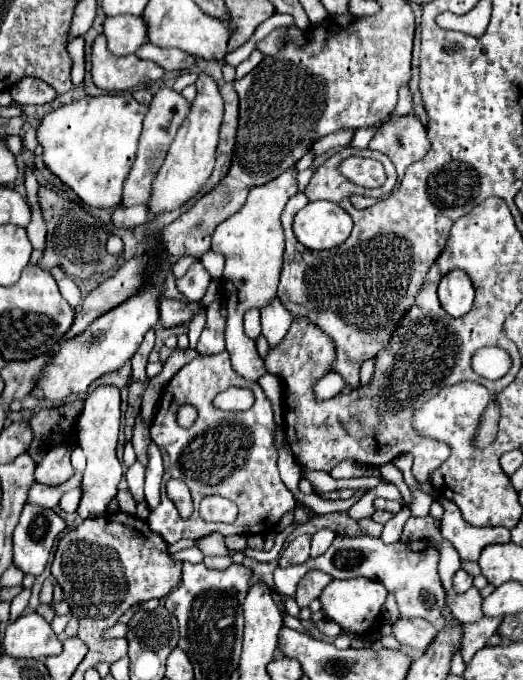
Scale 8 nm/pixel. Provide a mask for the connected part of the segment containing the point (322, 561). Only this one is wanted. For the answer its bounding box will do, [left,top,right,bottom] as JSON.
[274,538,446,624]

